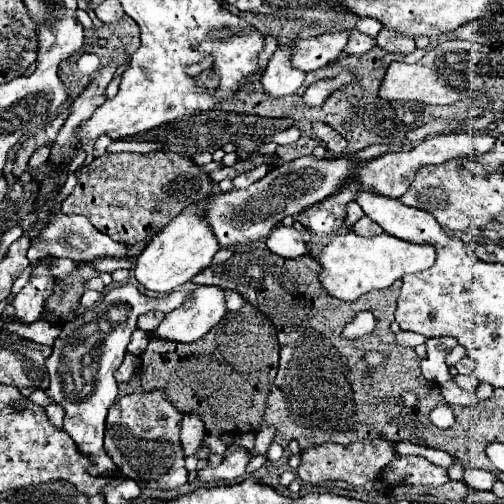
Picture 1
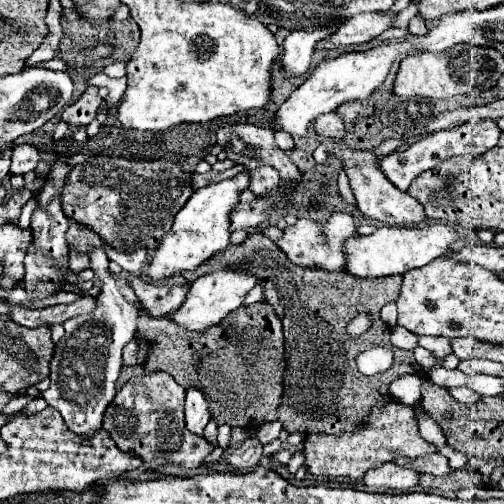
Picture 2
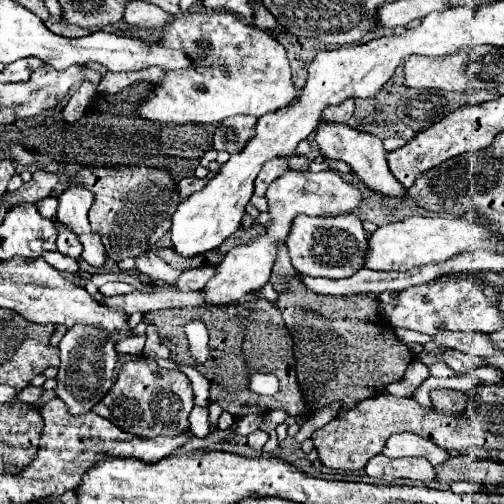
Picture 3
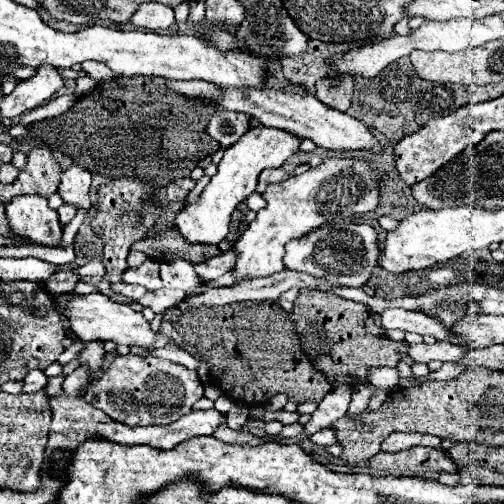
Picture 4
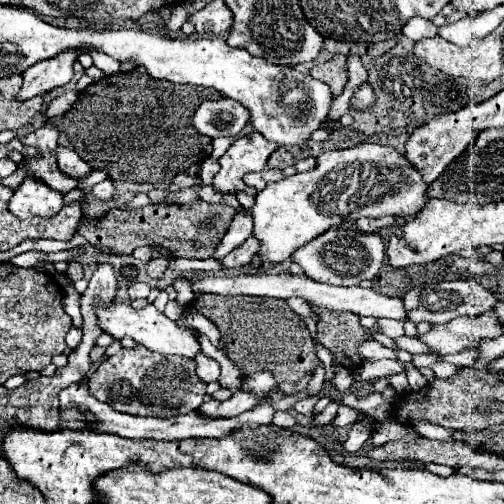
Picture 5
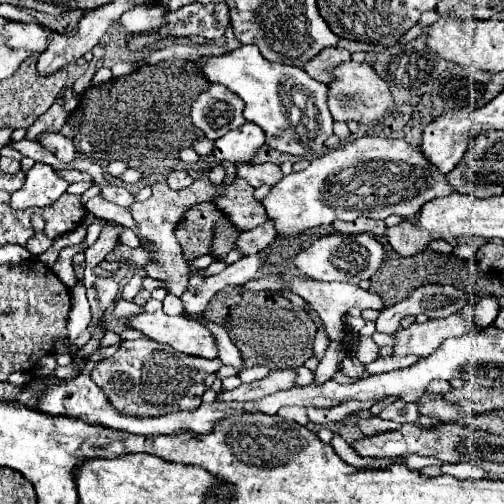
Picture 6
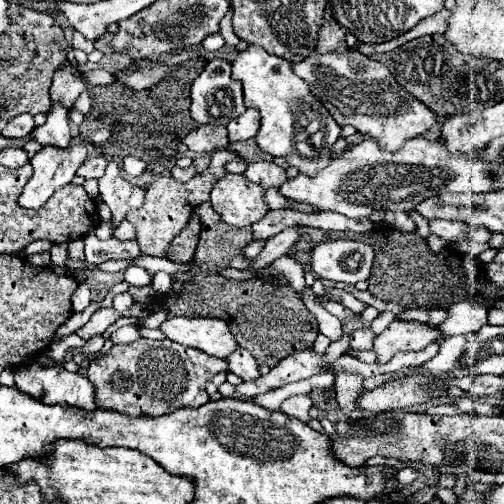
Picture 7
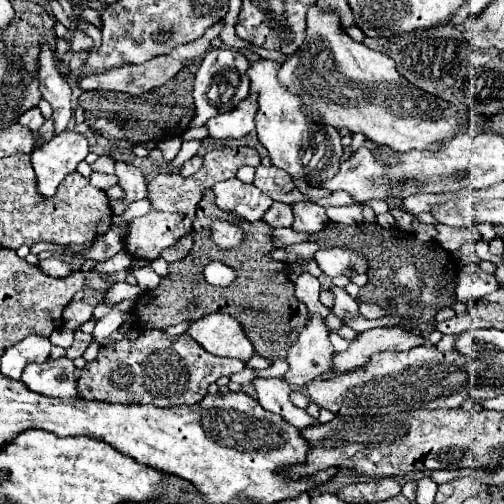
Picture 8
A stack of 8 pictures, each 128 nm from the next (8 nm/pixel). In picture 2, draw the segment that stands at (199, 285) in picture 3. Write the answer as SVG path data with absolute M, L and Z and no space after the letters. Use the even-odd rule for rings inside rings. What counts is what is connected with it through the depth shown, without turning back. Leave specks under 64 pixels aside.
M126 274L126 282L136 292L138 300L144 304L150 314L172 314L180 308L180 304L186 300L190 284L174 284L174 286L162 286L156 282L150 282L138 274Z

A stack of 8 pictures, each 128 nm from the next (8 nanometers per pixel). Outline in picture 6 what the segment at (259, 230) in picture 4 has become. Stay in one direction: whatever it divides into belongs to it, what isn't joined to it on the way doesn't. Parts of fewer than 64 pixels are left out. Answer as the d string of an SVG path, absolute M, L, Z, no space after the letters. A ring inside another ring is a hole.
M364 136L354 142L342 144L340 148L330 150L320 158L314 158L306 170L284 176L262 200L262 204L266 208L268 218L274 220L276 232L280 236L296 236L314 226L332 224L334 220L356 220L360 216L384 220L390 214L398 214L406 220L418 214L426 202L434 198L450 196L454 192L456 188L448 182L448 174L442 174L436 166L432 166L418 146L412 146L406 140Z

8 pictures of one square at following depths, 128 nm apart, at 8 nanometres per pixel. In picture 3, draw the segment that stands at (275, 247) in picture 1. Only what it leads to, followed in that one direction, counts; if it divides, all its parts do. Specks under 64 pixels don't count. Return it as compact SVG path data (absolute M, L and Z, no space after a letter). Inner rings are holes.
M354 214L312 218L298 216L292 224L292 232L286 240L292 266L298 274L322 276L322 278L350 278L364 268L368 252L368 236L362 222Z

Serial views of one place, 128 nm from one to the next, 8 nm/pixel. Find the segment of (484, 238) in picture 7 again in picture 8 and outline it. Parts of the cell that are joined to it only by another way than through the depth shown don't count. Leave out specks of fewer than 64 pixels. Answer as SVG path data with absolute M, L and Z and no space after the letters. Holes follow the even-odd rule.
M438 223L436 226L438 231L436 242L444 248L444 250L452 250L456 252L464 242L470 242L470 240L480 240L480 234L474 226L468 226L468 228L450 228L450 226Z

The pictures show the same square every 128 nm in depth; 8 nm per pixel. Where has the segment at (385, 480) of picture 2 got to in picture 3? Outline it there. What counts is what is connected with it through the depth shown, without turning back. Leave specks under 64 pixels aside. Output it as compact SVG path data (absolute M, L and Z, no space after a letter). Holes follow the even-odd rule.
M378 454L368 460L366 474L370 478L410 478L420 480L424 484L430 484L436 480L436 468L426 458L388 458L384 454Z

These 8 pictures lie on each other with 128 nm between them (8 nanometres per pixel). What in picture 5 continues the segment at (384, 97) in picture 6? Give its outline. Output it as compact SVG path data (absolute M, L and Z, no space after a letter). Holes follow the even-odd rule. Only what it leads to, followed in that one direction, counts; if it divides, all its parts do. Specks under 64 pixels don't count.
M362 82L362 84L356 88L356 92L354 92L352 100L350 100L350 106L352 106L354 110L368 112L368 110L374 106L374 102L376 102L376 92L374 92L372 84Z

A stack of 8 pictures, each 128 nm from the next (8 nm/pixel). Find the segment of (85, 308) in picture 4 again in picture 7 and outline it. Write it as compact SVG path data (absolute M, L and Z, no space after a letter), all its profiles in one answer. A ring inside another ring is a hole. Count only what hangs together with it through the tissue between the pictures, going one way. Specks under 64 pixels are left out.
M168 318L160 330L170 340L198 348L216 358L228 358L240 348L228 324L220 318Z

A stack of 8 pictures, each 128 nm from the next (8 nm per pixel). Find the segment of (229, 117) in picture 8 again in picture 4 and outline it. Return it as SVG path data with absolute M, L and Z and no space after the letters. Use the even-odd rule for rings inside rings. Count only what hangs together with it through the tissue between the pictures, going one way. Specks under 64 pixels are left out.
M254 128L248 130L236 144L224 150L224 156L218 164L216 176L212 176L210 184L204 188L200 200L196 204L186 204L174 224L180 230L180 234L188 242L200 242L200 244L218 244L226 238L230 228L230 216L236 210L236 206L254 192L258 174L266 168L280 168L300 146L300 138L276 130L276 128Z

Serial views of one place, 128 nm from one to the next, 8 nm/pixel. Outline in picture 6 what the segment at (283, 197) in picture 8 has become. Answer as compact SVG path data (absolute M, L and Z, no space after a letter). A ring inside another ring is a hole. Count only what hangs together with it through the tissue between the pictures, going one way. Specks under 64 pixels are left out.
M266 162L266 164L236 164L236 172L240 178L244 178L248 184L252 184L254 188L268 184L274 186L282 180L282 172L276 164Z

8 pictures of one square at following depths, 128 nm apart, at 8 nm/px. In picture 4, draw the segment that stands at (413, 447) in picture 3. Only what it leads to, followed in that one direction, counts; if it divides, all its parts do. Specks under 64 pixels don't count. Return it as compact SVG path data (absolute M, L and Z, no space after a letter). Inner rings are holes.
M392 432L384 442L382 442L382 450L384 452L398 452L398 450L406 450L412 446L432 446L432 448L440 448L440 438L430 436L430 434L420 434L420 432Z

